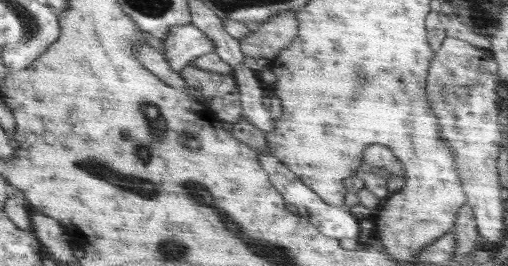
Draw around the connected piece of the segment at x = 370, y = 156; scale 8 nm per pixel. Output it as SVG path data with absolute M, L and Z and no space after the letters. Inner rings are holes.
M371 144L362 155L362 163L367 163L370 167L377 167L385 172L387 176L386 187L390 194L398 191L406 184L404 178L404 168L402 162L393 155L389 148L380 144Z

